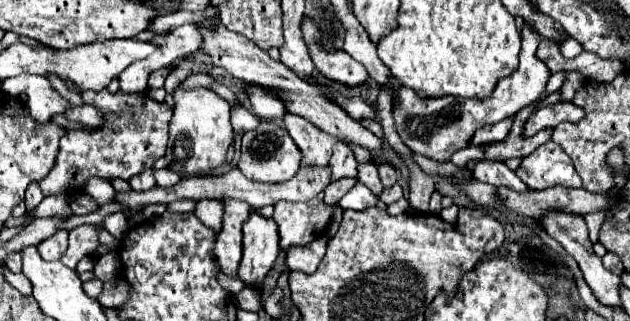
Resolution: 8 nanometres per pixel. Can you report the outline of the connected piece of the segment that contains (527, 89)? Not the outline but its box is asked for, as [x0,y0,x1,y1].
[393,22,551,160]

